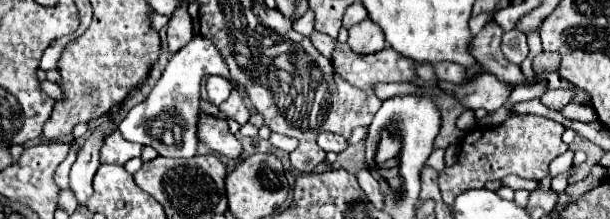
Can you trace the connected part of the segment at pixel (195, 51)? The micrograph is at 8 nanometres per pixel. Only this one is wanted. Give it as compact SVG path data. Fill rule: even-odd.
M195 35L183 49L179 49L169 59L161 79L157 81L149 97L141 105L135 105L117 125L117 129L127 141L151 145L163 157L193 157L197 153L197 143L199 143L195 135L197 115L201 113L199 85L205 75L221 75L230 81L234 88L236 87L215 45L201 35Z

